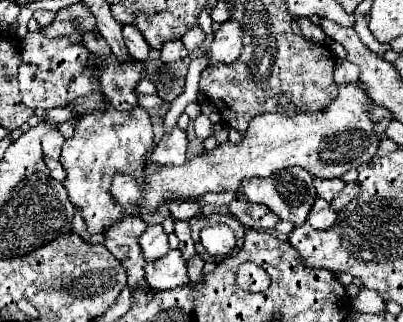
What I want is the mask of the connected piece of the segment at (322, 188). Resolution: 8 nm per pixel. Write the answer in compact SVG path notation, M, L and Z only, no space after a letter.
M314 178L314 186L316 186L320 198L324 198L326 202L332 202L334 196L344 188L344 182L342 182L342 180L324 180L324 178Z

